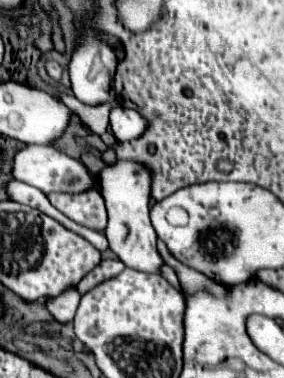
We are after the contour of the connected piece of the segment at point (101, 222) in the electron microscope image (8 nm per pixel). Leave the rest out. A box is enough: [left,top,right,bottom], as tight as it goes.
[48,190,106,232]

